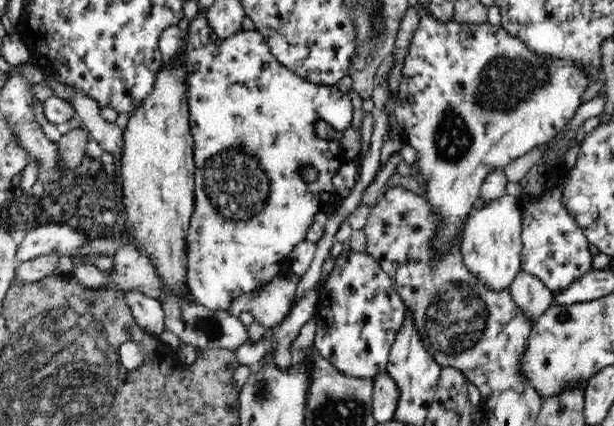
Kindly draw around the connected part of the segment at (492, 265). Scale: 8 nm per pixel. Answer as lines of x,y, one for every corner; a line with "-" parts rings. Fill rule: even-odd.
503,195
486,203
483,209
474,209
466,219
461,243
465,266
487,290
507,290
520,270
522,251
522,196

